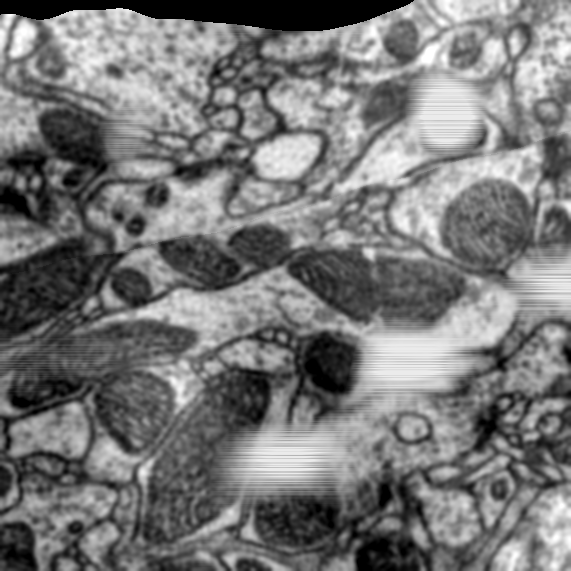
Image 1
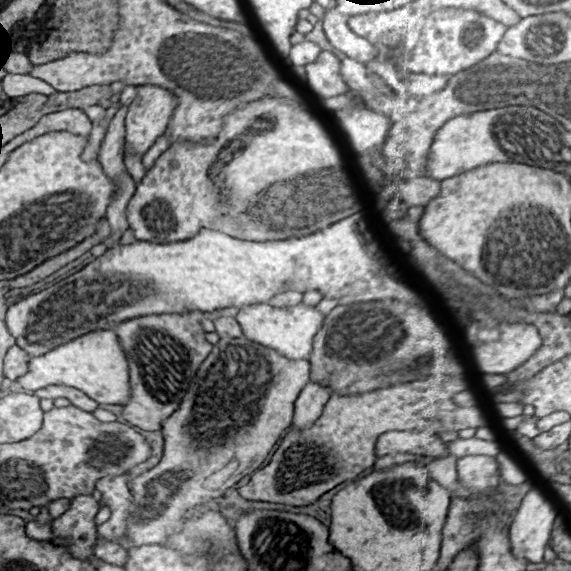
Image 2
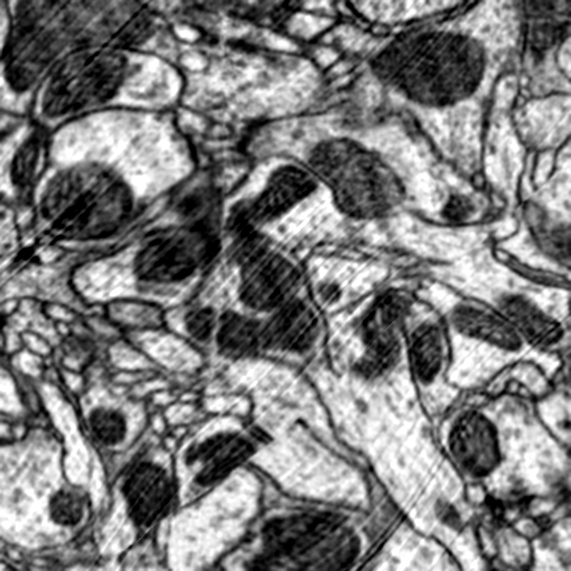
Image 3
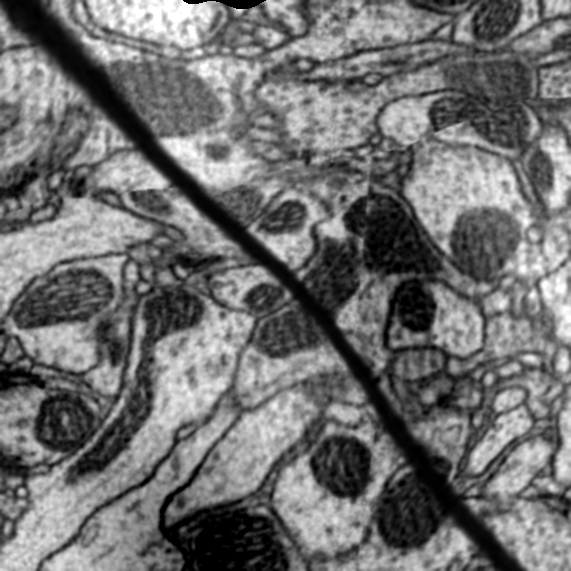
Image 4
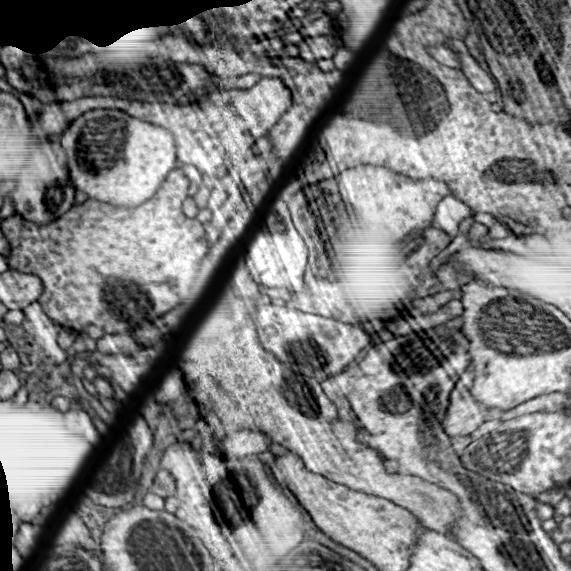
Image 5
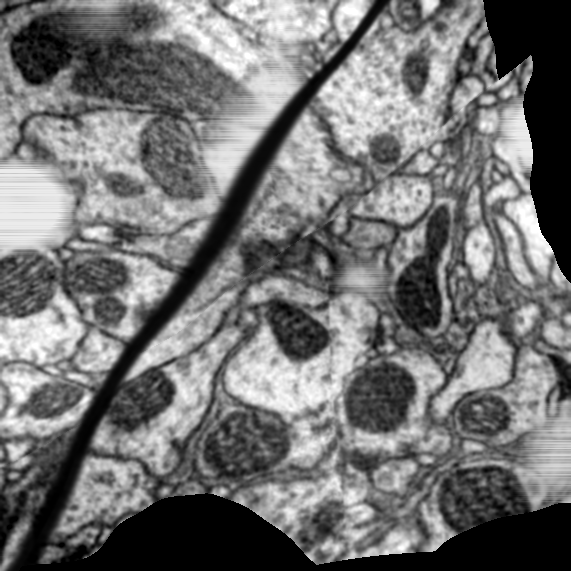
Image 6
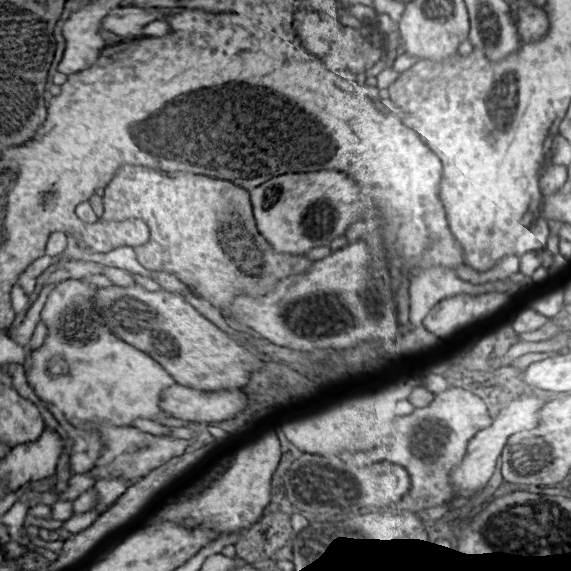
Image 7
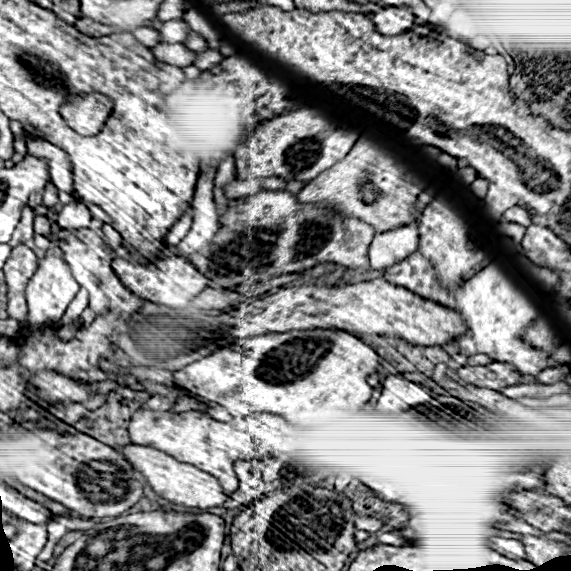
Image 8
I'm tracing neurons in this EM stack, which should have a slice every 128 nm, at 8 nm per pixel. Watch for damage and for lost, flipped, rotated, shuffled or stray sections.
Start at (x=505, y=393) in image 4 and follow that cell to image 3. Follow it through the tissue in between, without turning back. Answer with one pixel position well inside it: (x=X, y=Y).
(x=36, y=345)

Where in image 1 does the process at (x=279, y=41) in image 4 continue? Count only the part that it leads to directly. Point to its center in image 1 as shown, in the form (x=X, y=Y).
(x=225, y=96)

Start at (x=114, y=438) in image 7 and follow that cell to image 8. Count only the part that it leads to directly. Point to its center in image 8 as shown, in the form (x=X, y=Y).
(x=494, y=377)

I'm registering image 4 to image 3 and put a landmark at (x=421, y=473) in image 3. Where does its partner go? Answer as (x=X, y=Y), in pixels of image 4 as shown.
(x=116, y=454)

